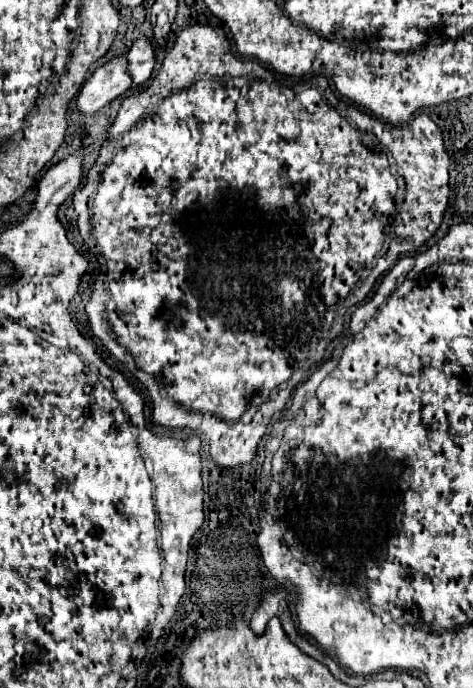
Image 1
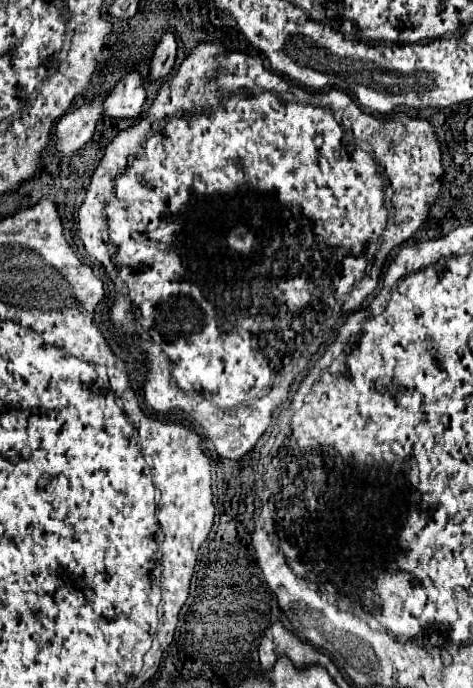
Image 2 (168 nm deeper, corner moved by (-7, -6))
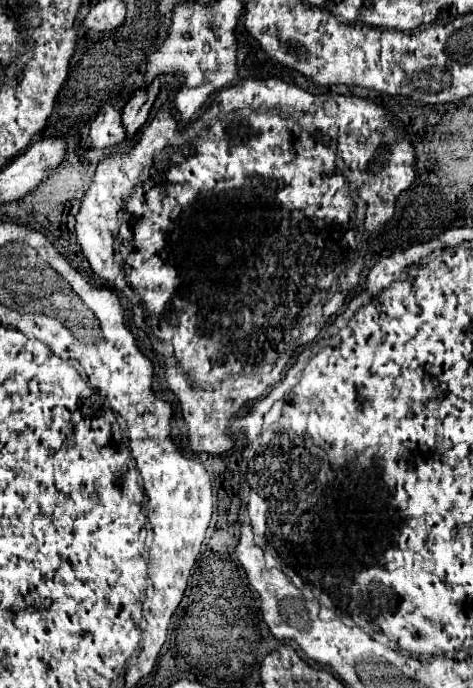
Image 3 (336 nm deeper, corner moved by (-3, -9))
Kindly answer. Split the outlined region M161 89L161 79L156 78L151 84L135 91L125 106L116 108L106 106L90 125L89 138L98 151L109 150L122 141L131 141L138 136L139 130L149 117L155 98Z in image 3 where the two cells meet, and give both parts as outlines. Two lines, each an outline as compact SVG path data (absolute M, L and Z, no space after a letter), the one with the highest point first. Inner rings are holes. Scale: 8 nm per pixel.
M156 78L151 84L142 86L135 91L130 101L122 107L122 123L125 127L125 136L127 141L131 141L138 136L139 130L149 117L155 98L161 89L161 79Z
M106 106L90 125L89 138L92 146L98 151L109 150L125 141L125 127L122 123L122 110L113 106Z

